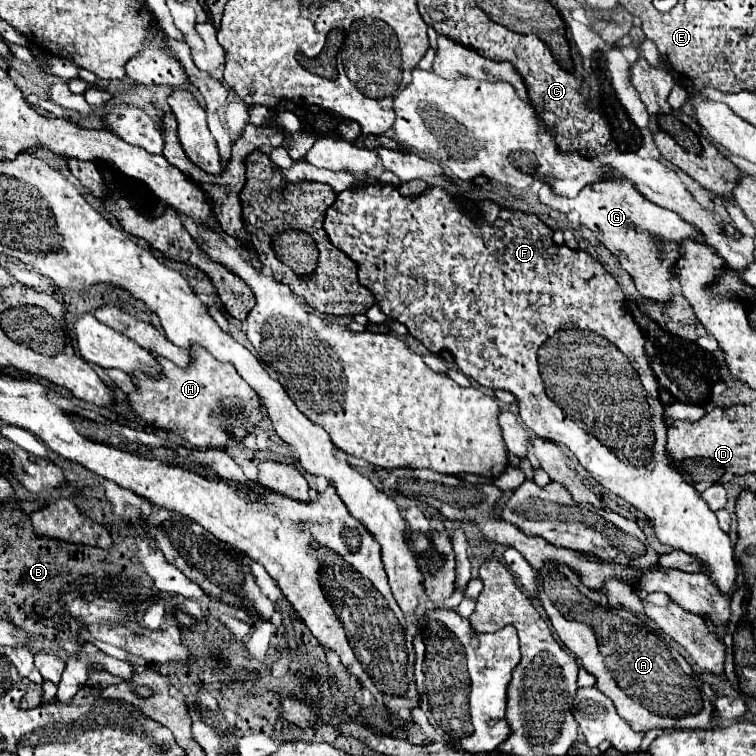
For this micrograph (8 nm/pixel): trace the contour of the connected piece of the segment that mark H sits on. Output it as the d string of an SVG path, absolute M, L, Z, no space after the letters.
M203 346L191 348L191 364L179 368L167 358L151 352L161 366L161 374L149 376L135 372L135 392L127 394L129 406L149 426L175 432L191 446L225 448L227 444L241 442L249 428L263 420L259 394L237 374L233 364L219 362Z

